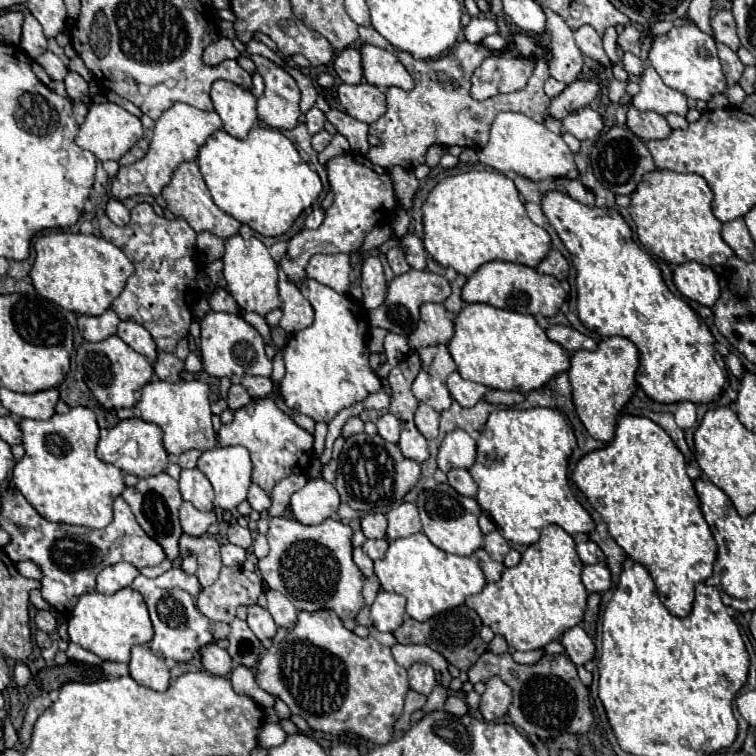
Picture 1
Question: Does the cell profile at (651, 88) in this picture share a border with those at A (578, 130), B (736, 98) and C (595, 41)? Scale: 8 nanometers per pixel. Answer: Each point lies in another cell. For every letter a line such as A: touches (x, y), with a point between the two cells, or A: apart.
A: apart
B: apart
C: apart

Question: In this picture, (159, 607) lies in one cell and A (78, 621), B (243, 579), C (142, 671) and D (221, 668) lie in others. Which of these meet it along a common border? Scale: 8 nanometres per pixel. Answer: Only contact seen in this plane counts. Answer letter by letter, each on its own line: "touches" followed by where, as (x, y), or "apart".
A: touches (147, 610)
B: touches (199, 608)
C: touches (155, 654)
D: touches (205, 645)

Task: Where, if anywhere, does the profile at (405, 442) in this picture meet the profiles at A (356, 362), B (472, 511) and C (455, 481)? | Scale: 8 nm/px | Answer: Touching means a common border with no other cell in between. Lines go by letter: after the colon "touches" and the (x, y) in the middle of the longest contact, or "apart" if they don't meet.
A: apart
B: apart
C: apart

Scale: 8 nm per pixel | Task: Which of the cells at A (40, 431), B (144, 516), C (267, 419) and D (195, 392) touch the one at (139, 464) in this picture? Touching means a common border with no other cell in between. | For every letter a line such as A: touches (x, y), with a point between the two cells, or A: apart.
A: touches (112, 464)
B: touches (152, 475)
C: apart
D: touches (162, 434)

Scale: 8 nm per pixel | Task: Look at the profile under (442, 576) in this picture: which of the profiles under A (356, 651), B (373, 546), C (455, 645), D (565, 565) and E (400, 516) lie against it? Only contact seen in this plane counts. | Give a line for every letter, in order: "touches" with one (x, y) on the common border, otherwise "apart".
A: apart
B: touches (385, 553)
C: touches (434, 615)
D: touches (475, 593)
E: touches (406, 536)

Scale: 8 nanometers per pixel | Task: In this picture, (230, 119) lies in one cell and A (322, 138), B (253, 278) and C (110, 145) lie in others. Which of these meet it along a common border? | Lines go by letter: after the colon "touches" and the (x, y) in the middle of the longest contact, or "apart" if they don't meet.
A: apart
B: apart
C: apart

